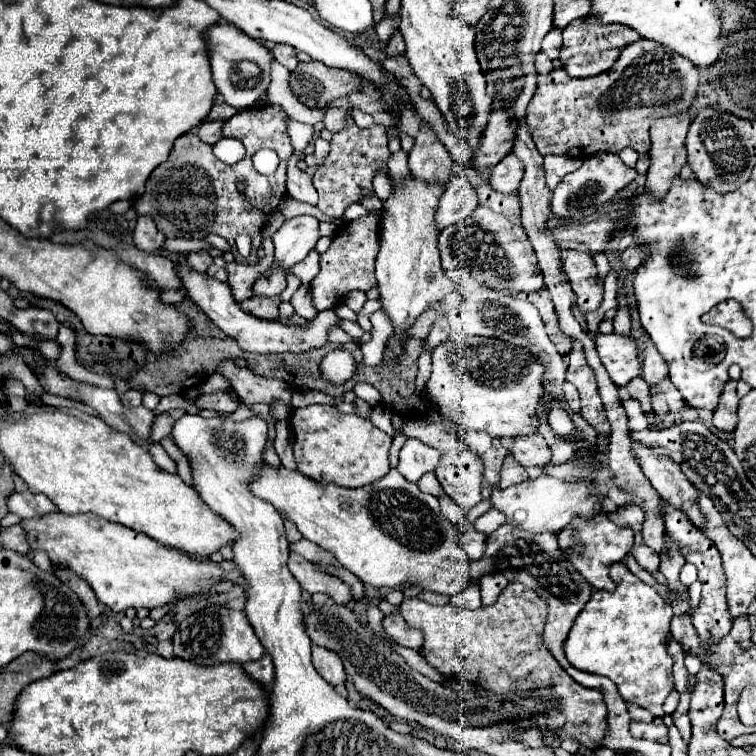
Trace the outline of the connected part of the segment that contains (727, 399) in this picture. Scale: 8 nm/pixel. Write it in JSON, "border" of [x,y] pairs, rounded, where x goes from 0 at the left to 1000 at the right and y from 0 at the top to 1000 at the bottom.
{"border":[[[966,503],[952,524],[952,534],[950,534],[950,542],[944,545],[944,556],[942,561],[952,569],[952,571],[971,571],[974,569],[974,561],[976,561],[976,550],[974,550],[974,542],[976,542],[976,521],[974,521],[974,505]]]}

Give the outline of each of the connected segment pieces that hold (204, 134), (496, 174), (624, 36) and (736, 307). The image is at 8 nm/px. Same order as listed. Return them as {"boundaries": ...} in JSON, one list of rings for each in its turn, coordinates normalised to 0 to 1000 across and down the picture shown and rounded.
{"boundaries":[[[[280,159],[280,161],[265,164],[265,169],[262,169],[265,185],[272,190],[286,190],[294,183],[294,167],[296,167],[294,159]]],[[[672,204],[661,217],[651,222],[648,246],[659,254],[677,257],[685,251],[690,233],[693,233],[693,217],[680,204]]],[[[786,21],[759,26],[754,37],[765,37],[767,42],[759,45],[759,50],[749,53],[749,63],[743,69],[743,82],[746,93],[762,103],[775,103],[775,101],[788,101],[810,90],[810,85],[817,79],[817,69],[828,63],[831,58],[841,56],[841,42],[836,37],[825,37],[825,32],[794,32]]],[[[960,397],[950,405],[944,405],[937,415],[929,418],[934,429],[950,429],[966,439],[971,439],[979,447],[987,447],[995,439],[995,426],[984,418],[984,410],[974,397]]]]}

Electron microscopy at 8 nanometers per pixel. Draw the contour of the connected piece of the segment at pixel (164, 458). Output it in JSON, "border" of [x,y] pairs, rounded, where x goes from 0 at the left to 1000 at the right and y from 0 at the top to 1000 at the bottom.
{"border":[[[198,585],[198,601],[204,603],[204,611],[214,619],[214,622],[220,622],[220,624],[228,624],[228,627],[233,627],[233,614],[230,614],[230,608],[220,601],[220,595],[212,590],[212,585]]]}

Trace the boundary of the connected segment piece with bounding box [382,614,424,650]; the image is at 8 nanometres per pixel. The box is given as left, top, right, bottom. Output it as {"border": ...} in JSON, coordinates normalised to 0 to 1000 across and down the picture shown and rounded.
{"border":[[[513,815],[508,817],[505,823],[508,833],[529,852],[529,854],[537,854],[537,857],[548,857],[548,860],[556,860],[558,852],[561,852],[561,839],[545,828],[540,828],[534,823],[532,815]]]}

